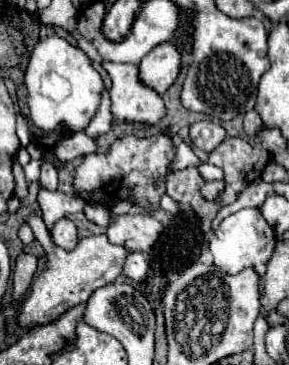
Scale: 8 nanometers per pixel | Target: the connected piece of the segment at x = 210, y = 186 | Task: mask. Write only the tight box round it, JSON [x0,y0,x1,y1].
[201,180,221,200]

